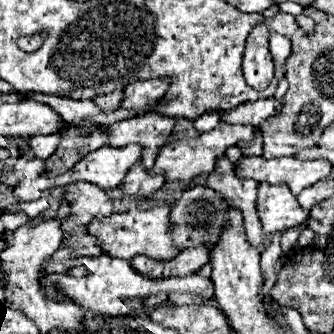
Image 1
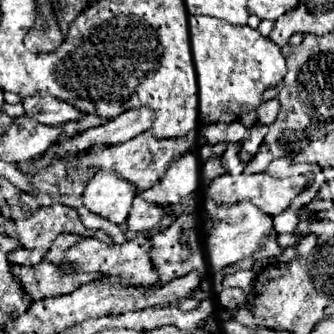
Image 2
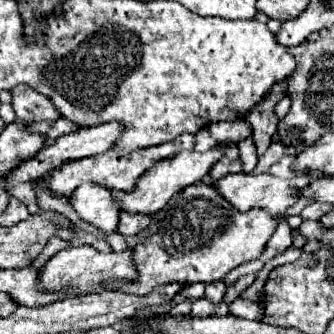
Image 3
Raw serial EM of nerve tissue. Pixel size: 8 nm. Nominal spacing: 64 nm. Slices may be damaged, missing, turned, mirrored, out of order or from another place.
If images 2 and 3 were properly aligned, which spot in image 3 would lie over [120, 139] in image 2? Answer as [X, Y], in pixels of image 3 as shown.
[105, 142]

